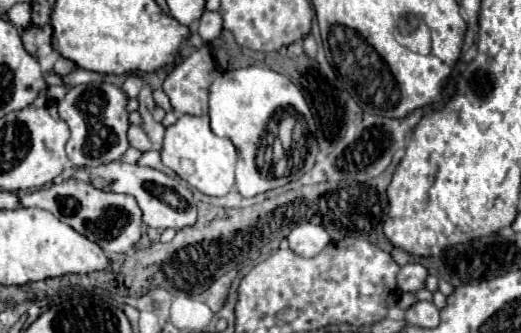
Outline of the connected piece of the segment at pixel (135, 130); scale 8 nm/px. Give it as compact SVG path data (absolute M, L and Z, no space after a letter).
M131 125L131 127L129 127L129 131L127 131L127 141L129 141L131 147L135 147L135 149L139 149L139 151L147 151L147 149L153 147L151 141L147 139L147 135L145 135L137 125Z

